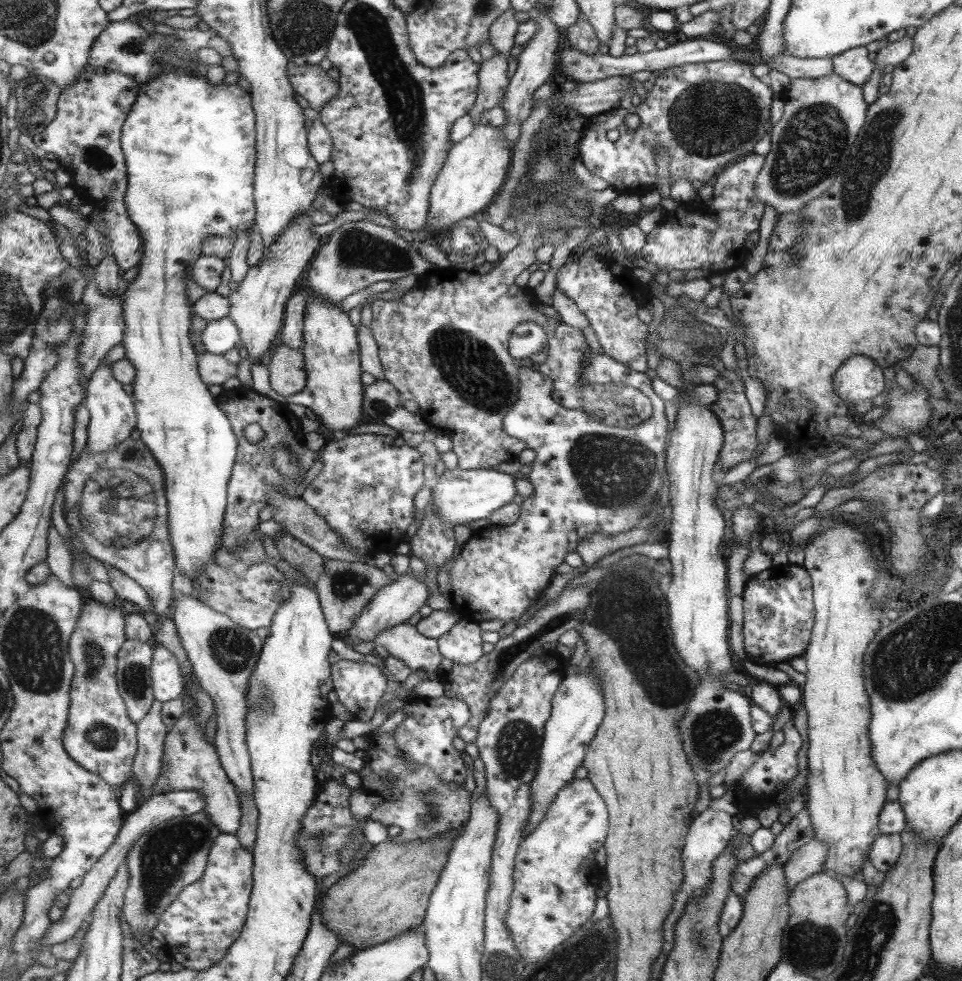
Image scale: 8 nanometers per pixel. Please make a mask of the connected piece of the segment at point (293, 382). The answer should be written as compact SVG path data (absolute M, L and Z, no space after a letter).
M280 345L272 362L268 364L268 369L271 388L280 396L288 398L304 390L307 383L305 356L298 349Z

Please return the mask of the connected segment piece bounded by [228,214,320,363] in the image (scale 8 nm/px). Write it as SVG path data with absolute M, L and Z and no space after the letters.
M302 214L282 234L277 243L270 246L266 252L270 253L268 260L251 267L244 281L239 284L238 290L228 296L232 302L232 310L229 317L240 330L240 342L244 345L243 354L259 363L266 351L270 349L272 340L278 336L282 328L282 320L285 320L284 308L288 298L294 292L298 276L304 272L304 268L310 264L312 254L318 250L318 240L310 232L312 222L308 214Z

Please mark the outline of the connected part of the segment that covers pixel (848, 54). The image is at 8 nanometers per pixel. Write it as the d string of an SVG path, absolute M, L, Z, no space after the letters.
M861 46L831 57L832 72L862 87L870 79L875 67L875 62L868 58L868 53L868 49Z

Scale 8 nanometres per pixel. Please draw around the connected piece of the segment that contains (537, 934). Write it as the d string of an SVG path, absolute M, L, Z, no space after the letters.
M588 777L572 779L558 792L543 822L522 839L505 923L526 964L546 958L590 920L596 908L596 884L602 874L594 854L608 836L606 806Z

